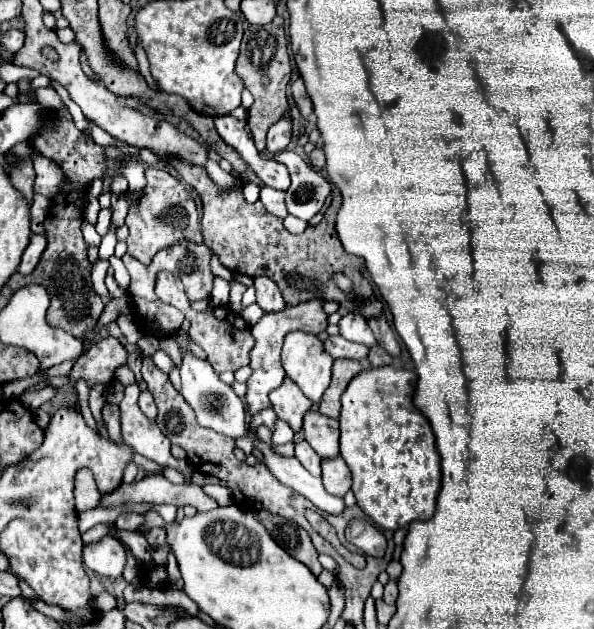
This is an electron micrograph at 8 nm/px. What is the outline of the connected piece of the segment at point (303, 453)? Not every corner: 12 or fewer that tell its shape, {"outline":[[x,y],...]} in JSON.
{"outline":[[305,442],[295,444],[295,458],[313,474],[321,476],[321,458]]}

